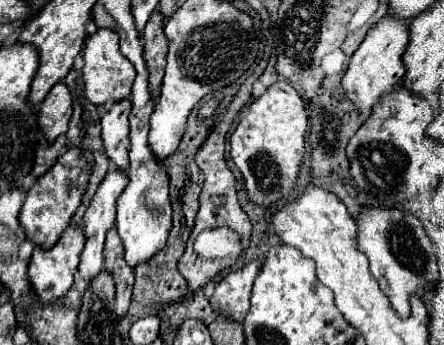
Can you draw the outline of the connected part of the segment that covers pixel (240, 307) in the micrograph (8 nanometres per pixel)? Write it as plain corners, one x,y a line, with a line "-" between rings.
252,260
240,270
232,270
224,276
224,280
216,286
216,292
212,296
212,308
218,314
228,314
236,322
242,322
250,308
250,292
254,278
258,276
264,260

